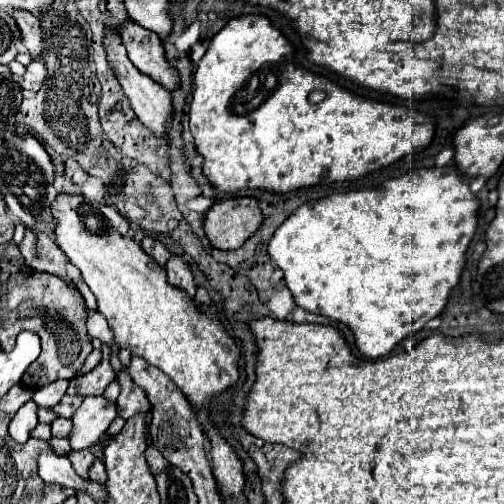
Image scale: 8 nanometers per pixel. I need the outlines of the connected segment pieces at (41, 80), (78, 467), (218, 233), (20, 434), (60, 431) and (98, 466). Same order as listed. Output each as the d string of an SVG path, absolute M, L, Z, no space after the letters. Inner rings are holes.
M33 60L29 66L27 66L27 72L25 72L25 76L21 78L21 88L23 90L33 90L33 92L37 92L37 90L41 90L41 86L45 84L45 80L47 80L47 68L45 68L45 64L41 62L41 60Z
M77 450L77 452L69 452L69 460L71 460L75 472L82 478L87 478L87 470L89 470L91 462L95 460L95 456L89 450Z
M255 196L219 200L205 214L205 234L211 244L221 250L235 250L243 246L261 224L263 214Z
M29 400L27 404L23 404L19 408L19 412L13 416L11 424L9 424L9 434L15 442L25 444L31 436L31 430L37 426L37 404L33 400Z
M57 418L53 424L51 424L51 434L55 438L67 438L71 434L71 428L73 428L73 422L69 418Z
M96 459L89 470L89 478L95 482L104 484L107 480L107 474L104 464Z

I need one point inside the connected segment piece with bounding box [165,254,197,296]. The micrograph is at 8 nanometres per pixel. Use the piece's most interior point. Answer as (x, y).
(179, 274)

